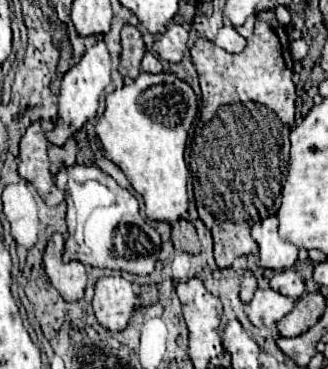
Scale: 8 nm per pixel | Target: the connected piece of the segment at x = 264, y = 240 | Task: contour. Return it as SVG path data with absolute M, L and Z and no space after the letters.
M271 215L261 219L251 227L251 237L259 245L259 263L265 269L289 269L297 261L297 247L289 241L283 241L277 233L277 217Z

